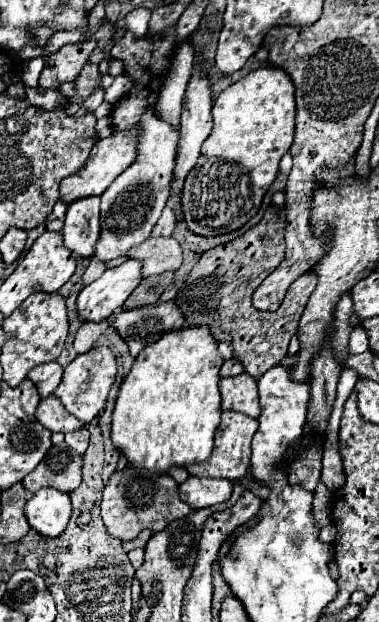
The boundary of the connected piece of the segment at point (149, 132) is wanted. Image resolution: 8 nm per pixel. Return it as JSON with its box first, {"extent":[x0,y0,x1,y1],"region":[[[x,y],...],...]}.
{"extent":[94,27,180,261],"region":[[[168,27],[162,31],[148,31],[144,37],[134,37],[134,33],[126,31],[110,49],[110,57],[120,59],[124,63],[124,75],[132,79],[128,93],[112,105],[112,127],[116,131],[138,129],[138,155],[136,161],[102,193],[102,235],[96,243],[94,259],[110,261],[122,257],[130,247],[146,241],[170,197],[170,181],[174,175],[174,157],[178,155],[180,133],[156,115],[156,103],[176,47],[176,27]]]}

